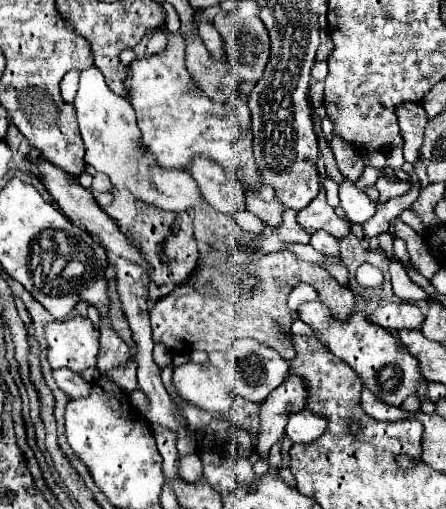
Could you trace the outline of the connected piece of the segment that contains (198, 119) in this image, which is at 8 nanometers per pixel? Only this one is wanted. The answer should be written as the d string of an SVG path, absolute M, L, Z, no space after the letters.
M183 32L169 36L167 48L149 58L133 60L127 66L125 90L129 102L137 112L137 124L141 130L143 148L155 156L157 164L167 170L187 170L193 158L207 158L217 162L227 174L249 186L257 198L269 202L275 198L275 190L261 182L261 172L253 158L253 132L243 130L233 120L233 108L229 102L211 100L199 84L193 80L185 66L187 38Z

